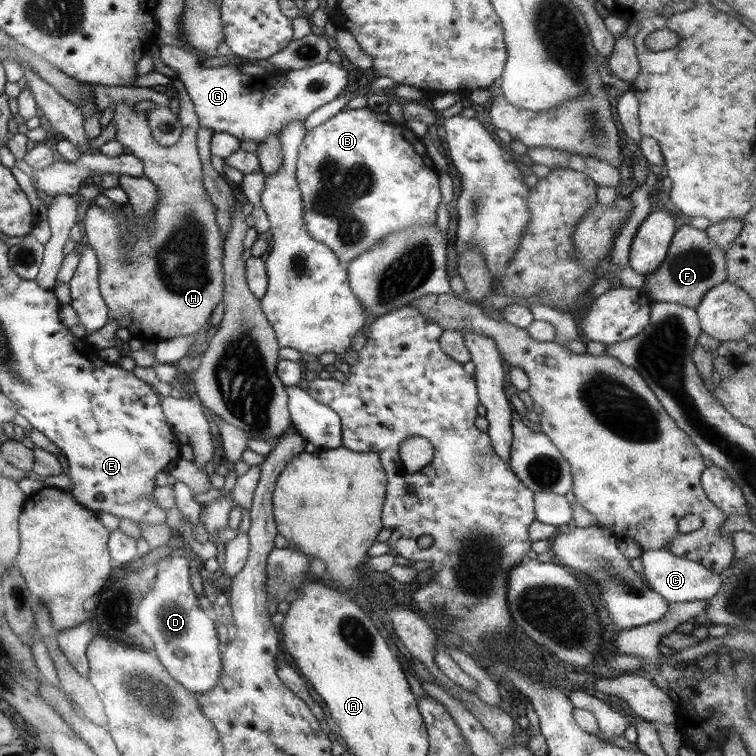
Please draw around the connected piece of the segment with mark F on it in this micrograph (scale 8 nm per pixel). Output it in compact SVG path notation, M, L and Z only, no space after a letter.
M682 225L673 233L665 258L644 278L642 290L652 302L681 304L694 309L707 290L727 280L724 252L707 237L704 230Z

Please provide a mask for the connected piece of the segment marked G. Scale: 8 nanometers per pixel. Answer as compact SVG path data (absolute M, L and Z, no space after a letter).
M158 45L161 62L171 70L177 72L177 82L183 85L192 108L195 109L197 124L207 127L213 132L226 132L240 141L251 140L256 144L261 143L267 135L275 135L279 138L279 131L285 123L291 121L303 121L305 117L326 102L331 102L339 94L344 93L343 88L347 84L347 72L340 64L331 64L328 61L313 66L283 72L263 73L261 76L241 75L238 67L233 65L215 66L215 68L203 68L200 60L192 56L185 49L177 49L175 46Z

